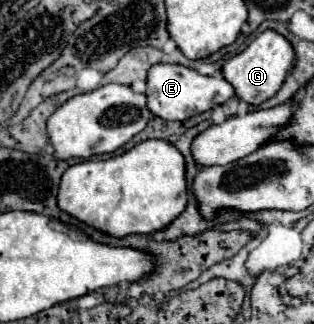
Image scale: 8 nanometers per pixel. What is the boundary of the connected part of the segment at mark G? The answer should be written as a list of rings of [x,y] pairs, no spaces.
[[[265,30],[241,54],[225,62],[223,76],[235,88],[237,98],[245,100],[247,104],[259,106],[279,92],[289,70],[293,68],[293,62],[295,62],[295,52],[291,42],[275,30]]]

